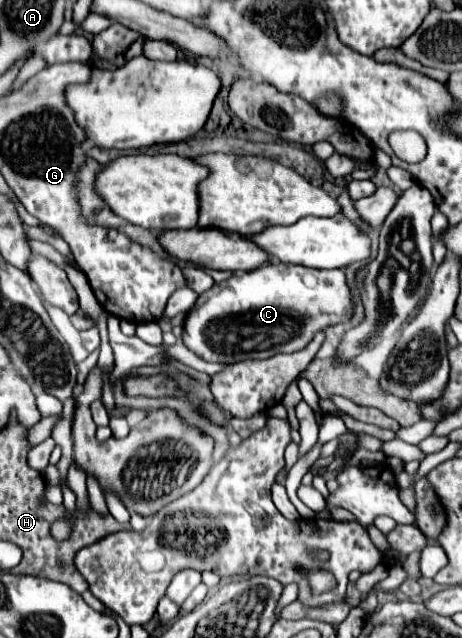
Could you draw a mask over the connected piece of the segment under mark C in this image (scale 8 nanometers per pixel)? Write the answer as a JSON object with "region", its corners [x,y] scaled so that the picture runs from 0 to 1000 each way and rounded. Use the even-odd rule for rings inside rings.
{"region":[[[582,412],[574,418],[561,418],[556,425],[509,428],[491,440],[470,444],[452,456],[435,459],[426,475],[418,478],[418,487],[409,487],[400,500],[396,538],[422,556],[461,569],[504,572],[530,563],[582,563],[600,553],[652,550],[690,519],[755,503],[764,497],[764,484],[768,472],[742,422],[695,425],[656,415]]]}

